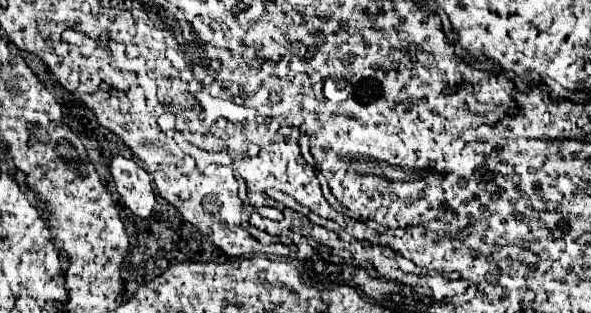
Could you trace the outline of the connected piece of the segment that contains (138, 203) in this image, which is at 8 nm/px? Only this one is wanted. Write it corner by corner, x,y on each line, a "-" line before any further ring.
114,156
110,170
122,202
140,218
148,218
156,206
156,194
150,188
150,174
136,162

